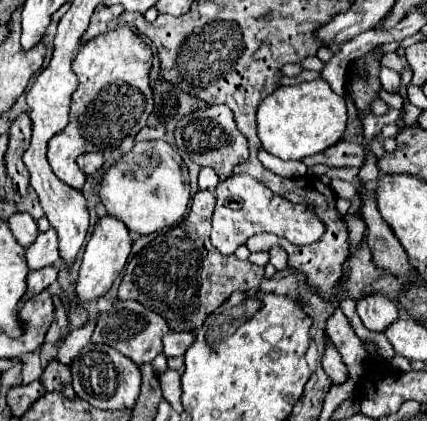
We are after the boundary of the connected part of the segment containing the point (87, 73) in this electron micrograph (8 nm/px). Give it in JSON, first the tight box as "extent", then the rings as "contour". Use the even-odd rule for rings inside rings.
{"extent":[48,25,154,189],"contour":[[[126,25],[94,37],[76,55],[72,69],[78,77],[78,89],[72,93],[70,121],[62,133],[48,141],[48,163],[64,183],[82,189],[86,175],[76,163],[78,155],[116,149],[126,137],[134,137],[146,125],[154,107],[148,83],[150,65],[152,51]]]}

